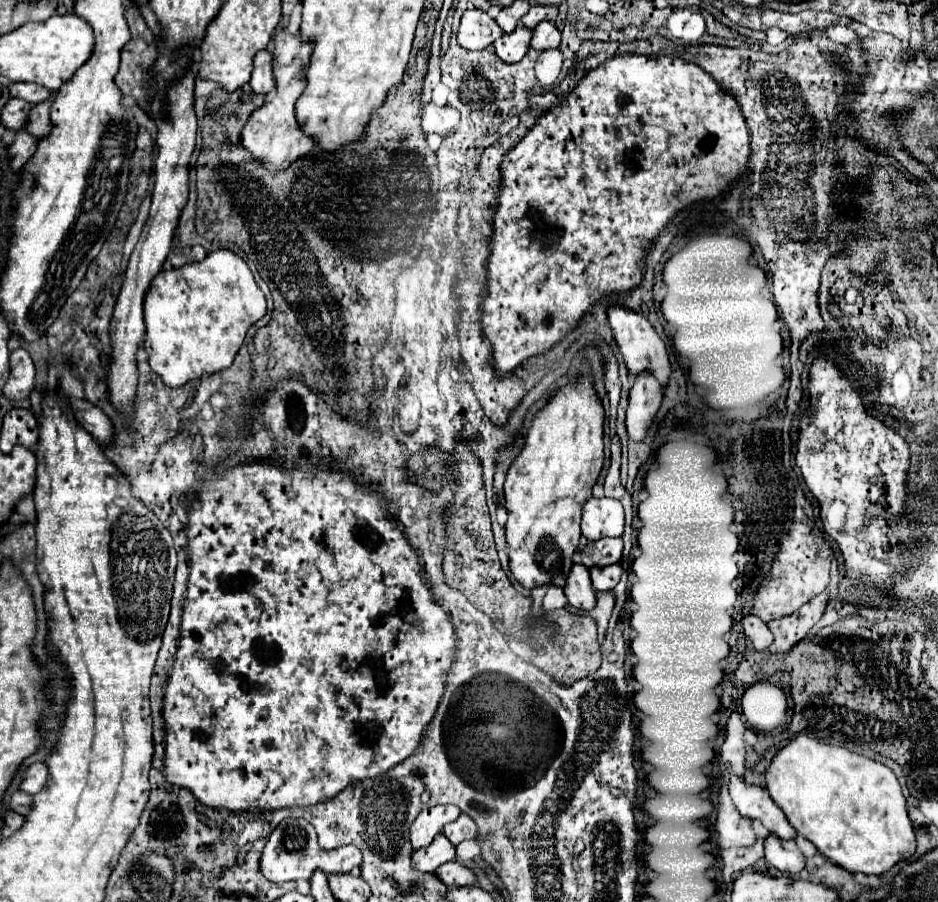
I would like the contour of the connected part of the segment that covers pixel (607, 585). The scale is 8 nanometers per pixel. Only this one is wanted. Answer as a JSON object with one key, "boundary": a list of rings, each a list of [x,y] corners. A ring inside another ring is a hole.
{"boundary":[[[608,565],[608,567],[592,567],[590,569],[592,575],[592,585],[596,591],[610,591],[616,587],[616,583],[620,581],[622,575],[622,567],[620,565]]]}

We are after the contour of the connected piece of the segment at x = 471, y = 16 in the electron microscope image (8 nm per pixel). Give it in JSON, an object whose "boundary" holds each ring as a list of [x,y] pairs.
{"boundary":[[[470,7],[464,11],[458,27],[458,43],[468,51],[480,51],[492,45],[502,35],[502,29],[484,11]]]}

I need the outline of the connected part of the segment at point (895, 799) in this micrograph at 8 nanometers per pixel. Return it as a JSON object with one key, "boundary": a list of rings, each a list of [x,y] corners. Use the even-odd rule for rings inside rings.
{"boundary":[[[798,735],[772,759],[772,765],[766,771],[766,789],[770,797],[782,807],[798,835],[812,841],[822,855],[850,873],[888,873],[896,863],[908,861],[916,853],[916,831],[908,817],[902,787],[892,769],[870,757],[858,755],[838,745],[826,745],[822,741],[810,739],[808,735]]]}

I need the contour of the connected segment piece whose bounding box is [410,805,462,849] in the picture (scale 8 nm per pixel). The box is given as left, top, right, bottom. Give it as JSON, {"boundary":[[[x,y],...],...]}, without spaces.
{"boundary":[[[438,805],[432,809],[422,809],[422,813],[416,817],[412,829],[410,829],[410,841],[414,849],[428,847],[436,835],[442,833],[442,827],[446,823],[452,823],[458,819],[462,811],[456,805]]]}

